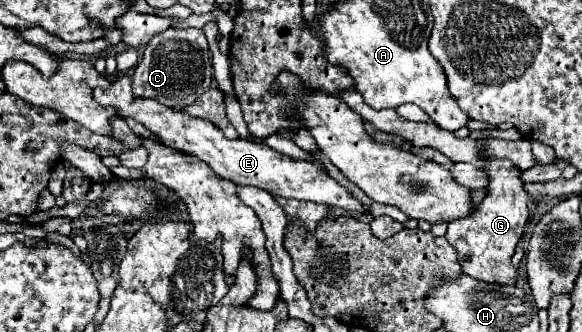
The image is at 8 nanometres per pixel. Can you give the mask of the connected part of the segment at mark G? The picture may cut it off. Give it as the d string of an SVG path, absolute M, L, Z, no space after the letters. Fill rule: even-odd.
M488 159L484 161L484 169L490 175L488 195L476 207L476 211L466 219L456 219L448 223L446 239L456 249L458 261L462 261L462 271L484 283L498 285L516 285L516 269L510 259L516 251L518 241L522 239L524 225L528 221L528 201L532 199L524 191L524 183L520 181L520 169L516 169L508 159Z

